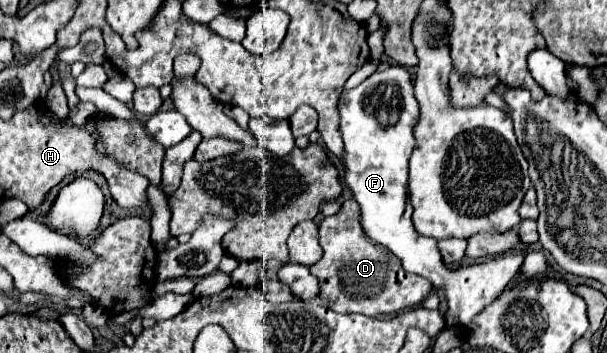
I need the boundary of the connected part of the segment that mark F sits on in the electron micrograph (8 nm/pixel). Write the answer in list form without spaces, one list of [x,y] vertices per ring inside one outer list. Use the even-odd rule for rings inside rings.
[[[391,66],[383,72],[373,72],[367,80],[363,80],[357,88],[347,90],[339,98],[339,112],[341,112],[341,134],[345,142],[345,184],[353,190],[355,200],[361,206],[361,224],[371,240],[377,244],[383,244],[389,248],[401,262],[407,272],[419,274],[427,278],[435,288],[441,288],[445,292],[449,310],[447,310],[447,326],[449,328],[465,328],[469,326],[475,316],[497,298],[507,284],[515,278],[523,256],[501,256],[489,262],[479,262],[479,264],[469,264],[469,266],[459,266],[459,268],[449,268],[441,260],[441,252],[437,248],[435,238],[421,236],[415,230],[412,222],[413,210],[407,208],[407,162],[411,158],[413,146],[415,146],[415,126],[421,118],[419,112],[419,102],[413,96],[413,80],[411,74],[405,66]]]

